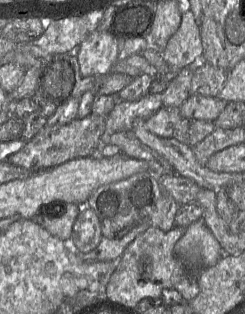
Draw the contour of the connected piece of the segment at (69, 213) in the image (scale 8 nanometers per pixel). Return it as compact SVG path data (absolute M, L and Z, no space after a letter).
M49 203L45 207L42 207L33 220L47 230L52 236L62 241L66 241L71 236L74 222L83 206L75 203L66 203L64 206L53 207L51 206L52 204L56 203Z

